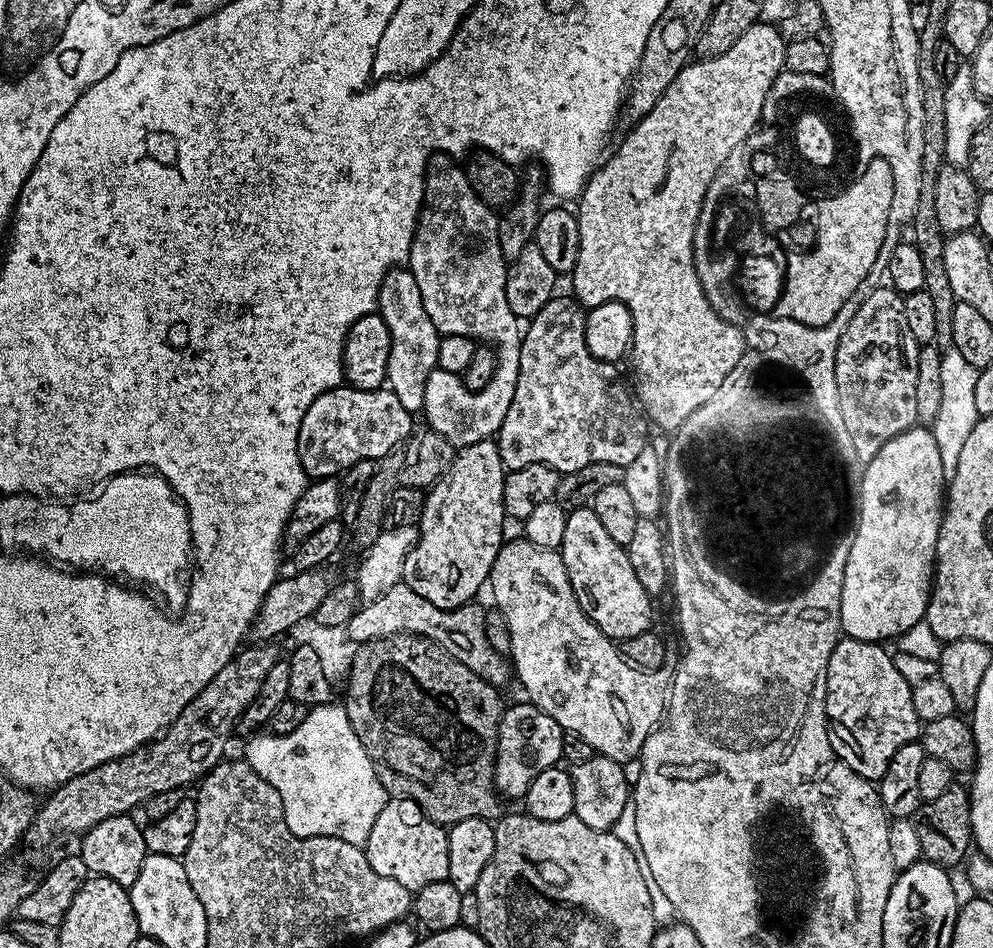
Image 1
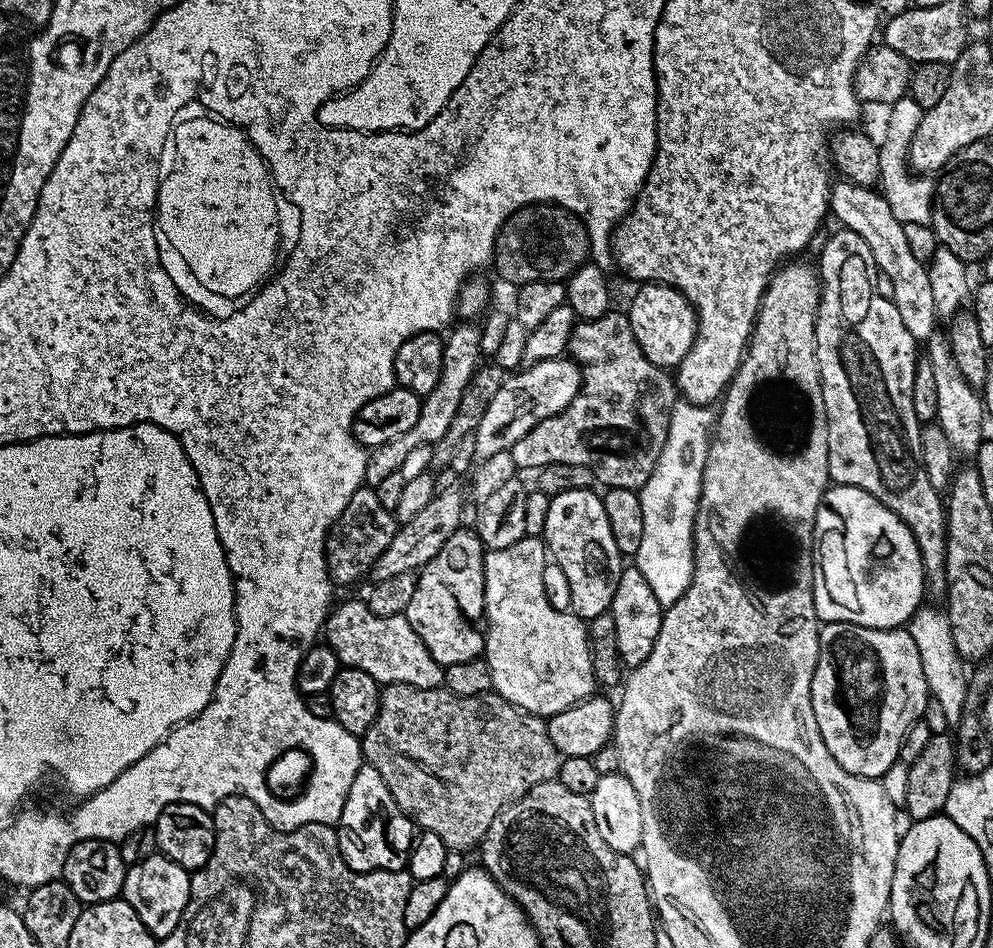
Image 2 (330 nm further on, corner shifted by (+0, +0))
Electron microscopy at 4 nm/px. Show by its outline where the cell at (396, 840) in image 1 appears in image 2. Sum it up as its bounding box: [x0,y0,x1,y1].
[336,763,414,872]

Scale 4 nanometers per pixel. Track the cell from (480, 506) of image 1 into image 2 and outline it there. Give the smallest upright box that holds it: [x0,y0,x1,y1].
[406,526,485,665]

